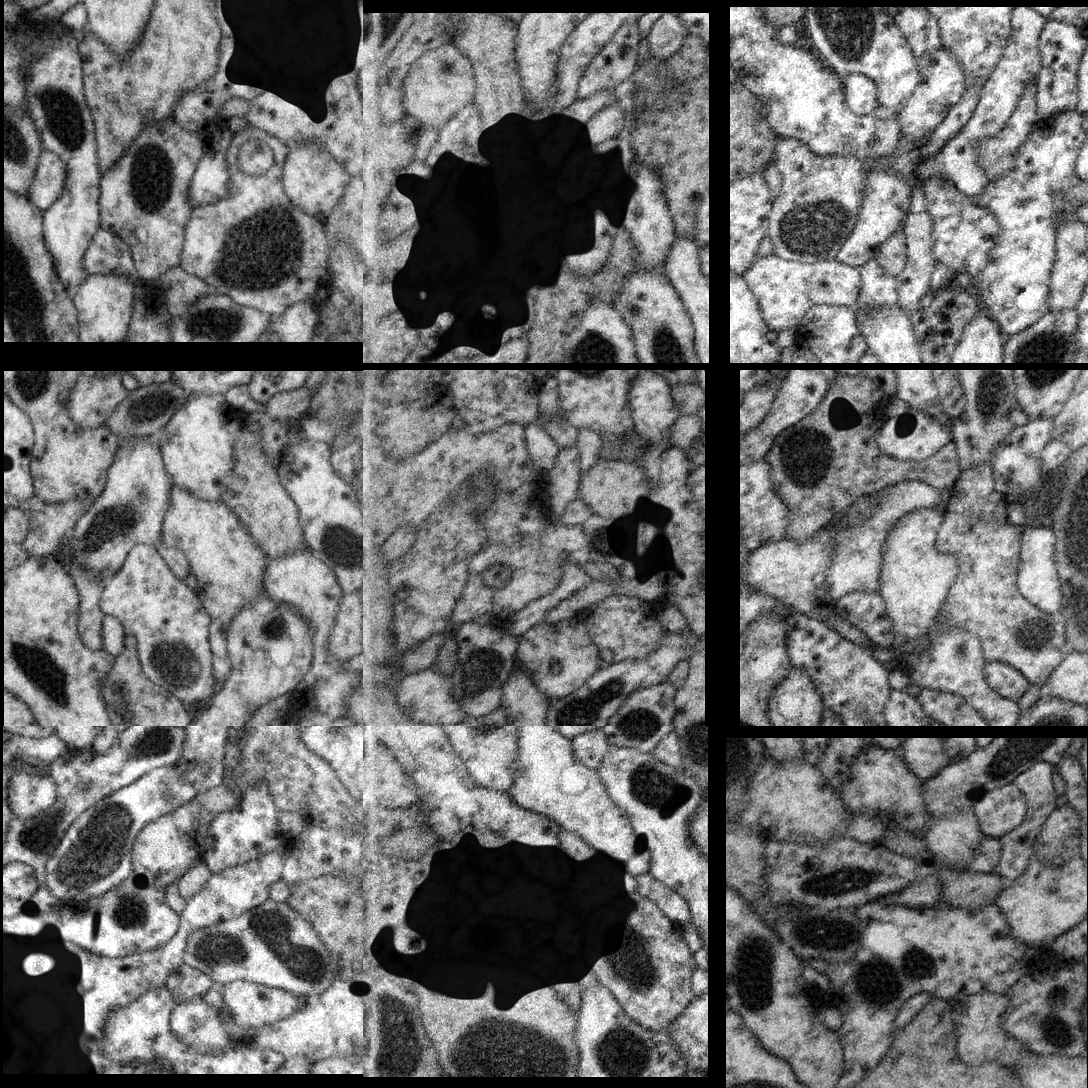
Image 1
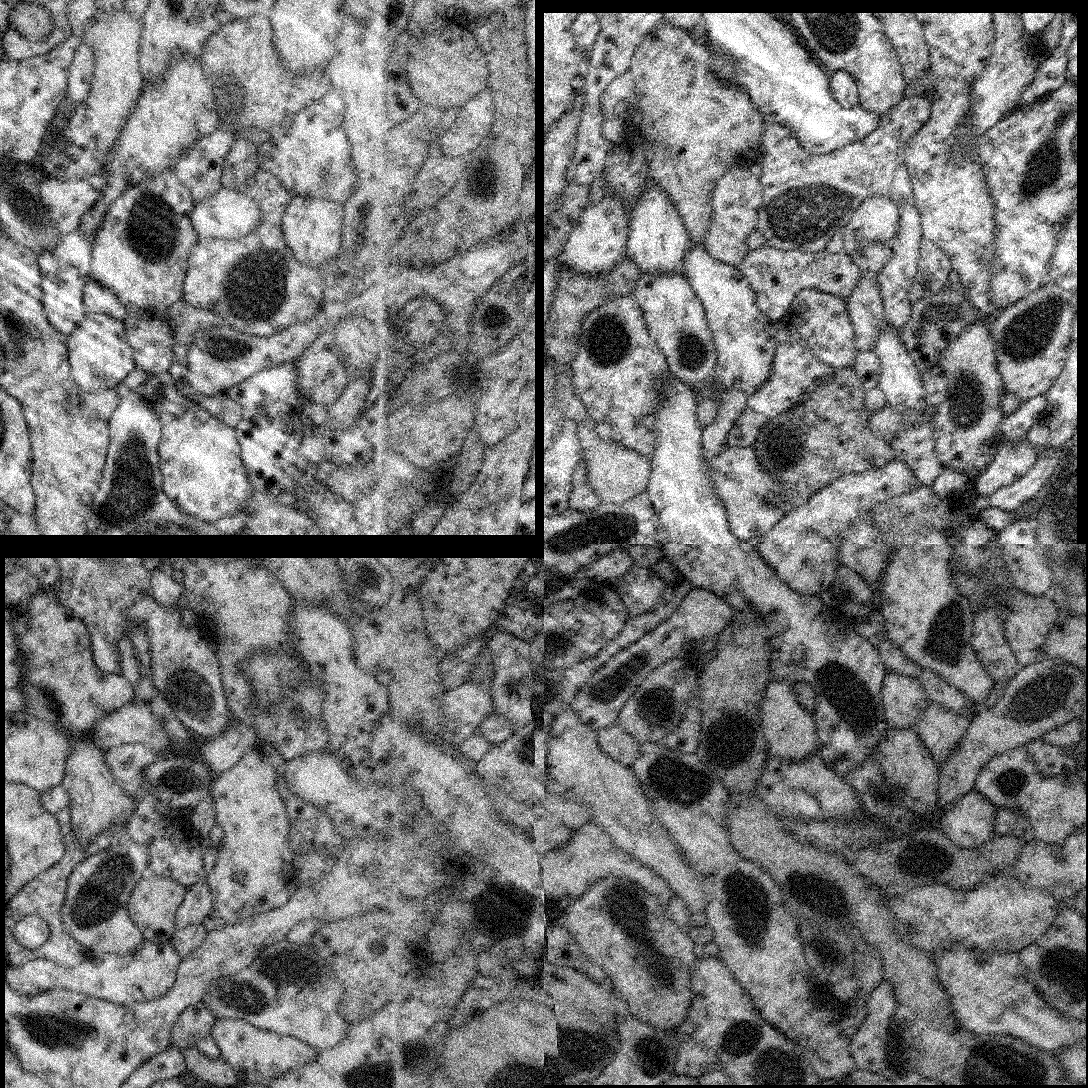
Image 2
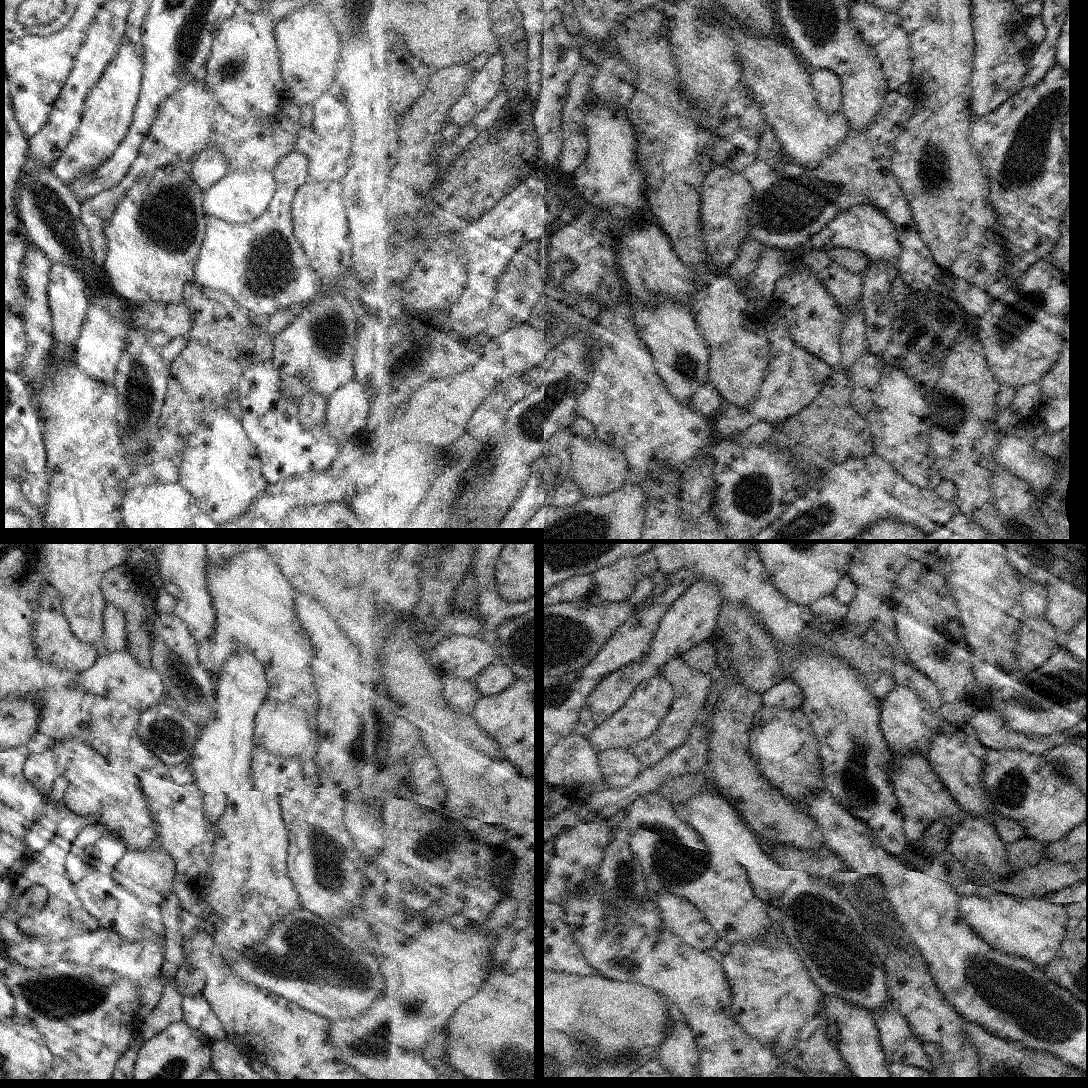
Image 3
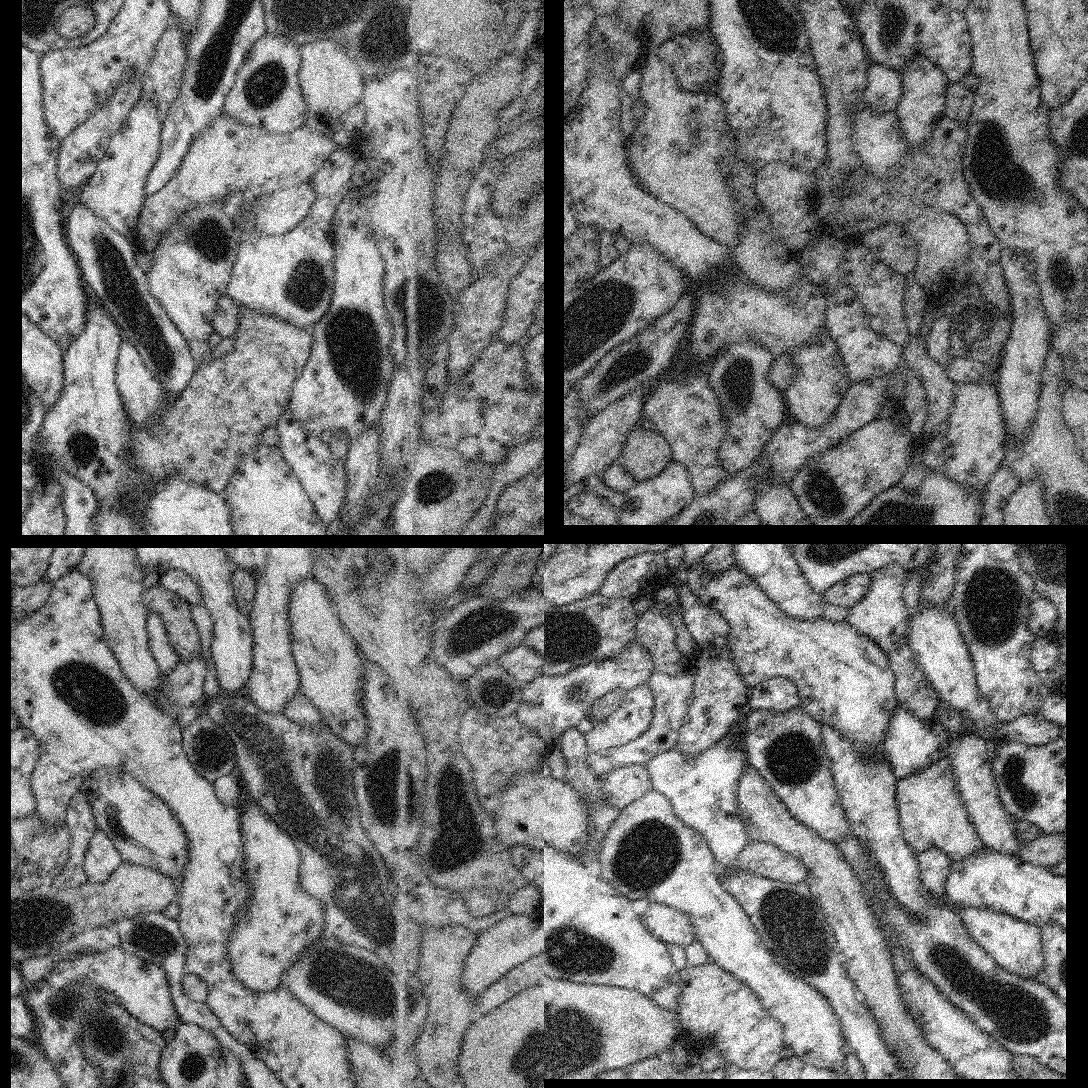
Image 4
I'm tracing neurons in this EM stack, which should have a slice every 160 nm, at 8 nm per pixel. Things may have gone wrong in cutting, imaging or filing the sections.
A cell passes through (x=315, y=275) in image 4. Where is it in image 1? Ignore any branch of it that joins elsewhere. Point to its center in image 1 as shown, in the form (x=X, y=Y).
(x=253, y=246)

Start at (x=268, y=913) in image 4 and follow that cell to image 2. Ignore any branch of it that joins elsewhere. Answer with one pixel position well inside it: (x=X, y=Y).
(x=254, y=873)

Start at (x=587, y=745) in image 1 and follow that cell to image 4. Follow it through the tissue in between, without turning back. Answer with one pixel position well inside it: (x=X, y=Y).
(x=623, y=787)

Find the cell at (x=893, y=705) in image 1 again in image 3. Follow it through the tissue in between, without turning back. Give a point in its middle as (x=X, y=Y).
(x=909, y=724)

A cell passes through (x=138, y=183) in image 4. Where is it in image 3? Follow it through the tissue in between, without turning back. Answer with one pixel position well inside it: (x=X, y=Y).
(x=107, y=111)

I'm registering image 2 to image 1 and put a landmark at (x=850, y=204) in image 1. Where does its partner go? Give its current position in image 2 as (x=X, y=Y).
(x=834, y=194)

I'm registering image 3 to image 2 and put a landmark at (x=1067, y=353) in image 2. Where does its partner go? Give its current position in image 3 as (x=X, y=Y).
(x=1046, y=350)

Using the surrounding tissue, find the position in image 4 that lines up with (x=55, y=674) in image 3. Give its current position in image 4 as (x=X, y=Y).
(x=88, y=688)

